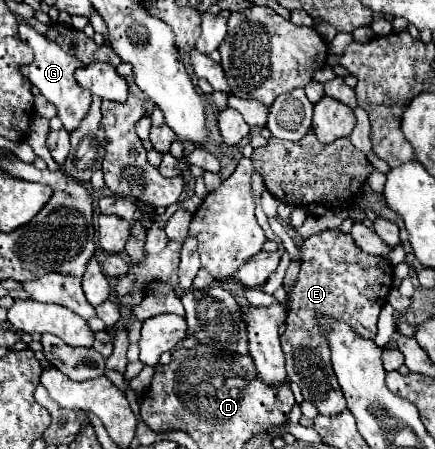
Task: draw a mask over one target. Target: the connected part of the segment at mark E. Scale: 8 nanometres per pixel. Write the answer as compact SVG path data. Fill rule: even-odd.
M322 230L302 246L302 266L296 286L288 294L288 316L286 332L280 336L282 350L286 356L286 374L290 382L296 382L320 414L336 416L346 410L342 388L338 386L336 374L330 362L330 348L326 346L326 334L320 318L334 318L350 324L358 336L374 338L376 320L390 294L394 280L392 264L388 258L372 256L362 252L350 234L334 230Z

